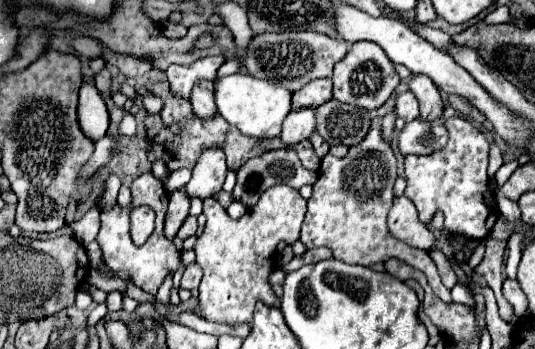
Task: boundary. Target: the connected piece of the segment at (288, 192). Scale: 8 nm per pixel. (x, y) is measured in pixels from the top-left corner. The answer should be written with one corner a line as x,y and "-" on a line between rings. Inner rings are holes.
282,184
270,188
270,192
264,192
258,204
248,208
248,212
239,220
232,220
226,210
216,202
216,198
204,200
204,216
208,220
204,234
194,246
194,252
196,262
204,270
204,278
200,282
198,310
200,314
204,314
206,320
228,324
252,322
252,312
258,300
268,306
280,304
268,284
272,254
276,254
278,242
294,244
298,240
304,214
306,200
300,196
298,190

